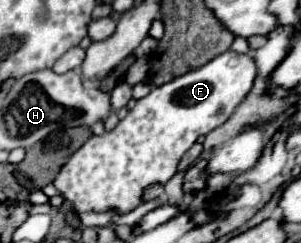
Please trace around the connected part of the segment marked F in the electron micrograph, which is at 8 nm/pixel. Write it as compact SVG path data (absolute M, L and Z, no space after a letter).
M226 51L214 57L204 67L188 71L160 87L154 87L146 97L136 101L136 105L128 111L124 119L118 121L118 125L112 131L92 135L76 153L72 153L64 169L60 169L60 173L56 175L54 187L64 197L64 201L68 201L76 211L106 211L110 207L114 207L118 213L132 211L140 205L144 187L152 183L166 183L168 179L172 179L178 161L198 141L198 137L204 137L232 115L236 105L252 89L254 77L256 63L252 55L238 55L234 51Z

